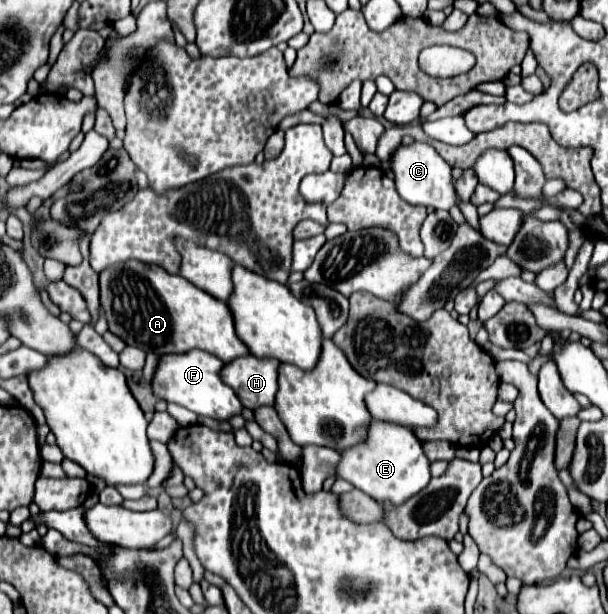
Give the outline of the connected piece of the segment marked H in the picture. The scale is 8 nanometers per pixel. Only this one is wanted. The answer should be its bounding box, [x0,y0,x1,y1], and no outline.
[221,355,277,409]

